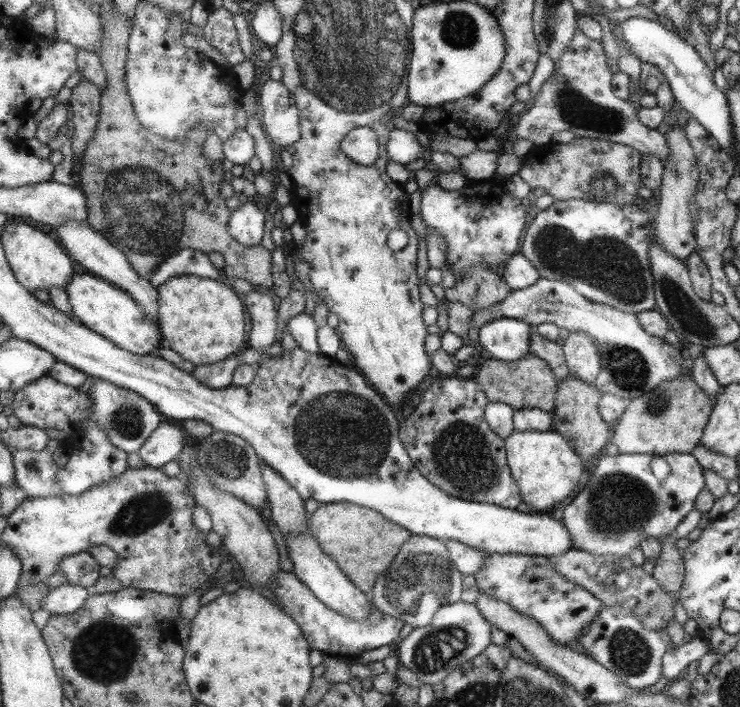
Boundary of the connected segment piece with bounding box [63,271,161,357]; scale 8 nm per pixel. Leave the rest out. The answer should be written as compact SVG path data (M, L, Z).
M83 271L74 273L63 290L67 293L71 312L79 323L132 354L145 355L145 357L157 356L161 338L160 330L157 330L152 319L144 315L141 307L137 306L135 300L125 291L96 275L87 272L83 274Z

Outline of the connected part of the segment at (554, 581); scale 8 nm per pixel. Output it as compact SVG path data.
M483 552L481 568L474 574L479 595L485 594L507 602L517 614L539 622L548 637L559 646L578 640L582 629L595 620L604 603L581 586L562 577L551 558L526 554L497 554Z

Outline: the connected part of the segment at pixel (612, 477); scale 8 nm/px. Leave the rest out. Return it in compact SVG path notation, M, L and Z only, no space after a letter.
M618 453L616 456L605 456L605 458L599 458L597 460L597 464L594 469L590 471L591 478L589 478L589 482L583 483L583 487L578 493L575 495L573 499L569 503L566 503L564 507L562 507L562 515L561 519L564 522L565 528L568 530L570 537L572 538L572 546L575 549L584 550L588 552L590 555L596 557L604 557L607 555L613 555L615 558L619 557L628 557L628 554L632 552L635 546L639 546L640 542L644 540L645 537L653 537L656 538L659 542L661 542L665 537L668 537L668 534L673 534L675 526L677 523L689 512L693 509L693 505L695 504L696 496L704 489L704 471L703 467L696 462L696 459L689 454L665 454L663 456L663 460L669 466L669 473L666 478L663 480L658 480L651 472L651 459L653 455L647 454L621 454Z

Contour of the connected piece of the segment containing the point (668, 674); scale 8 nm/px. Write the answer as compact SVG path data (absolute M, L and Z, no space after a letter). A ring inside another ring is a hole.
M697 636L680 646L673 647L663 656L664 675L671 682L675 676L679 676L691 662L697 662L703 654L710 650L707 643Z

